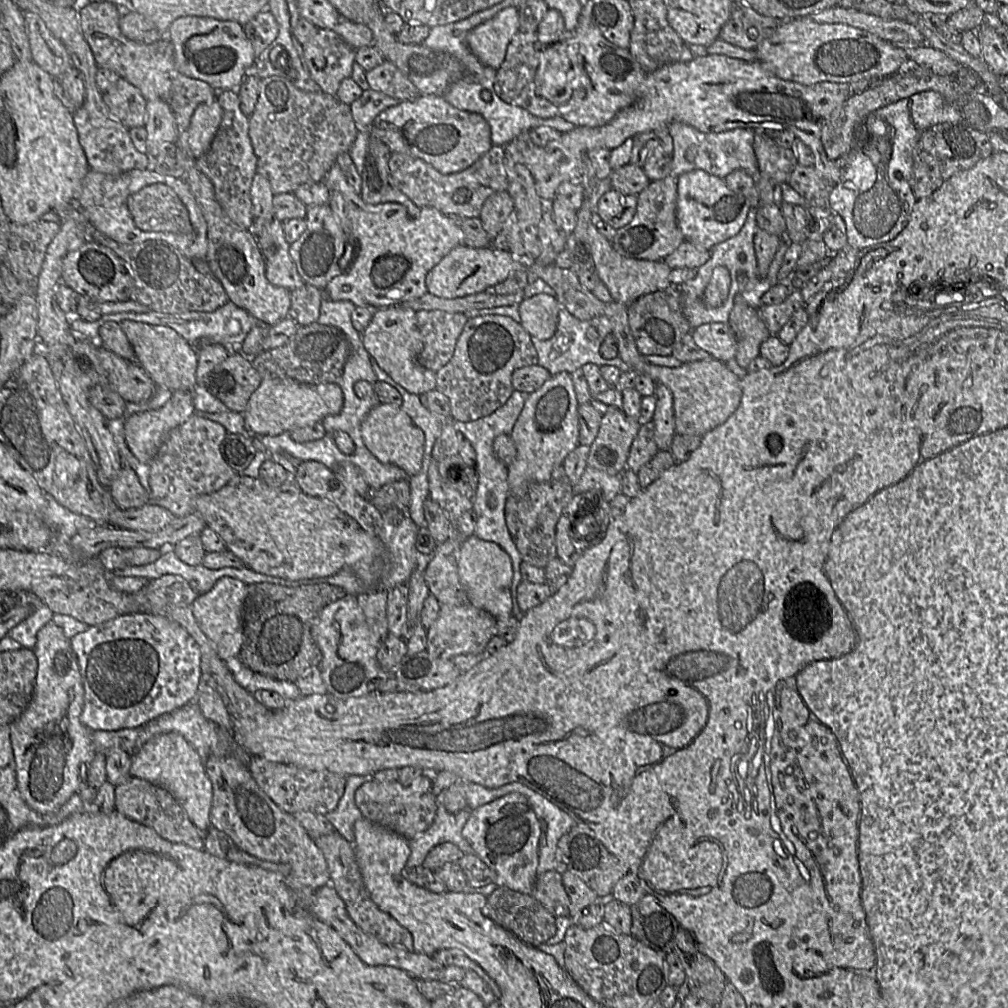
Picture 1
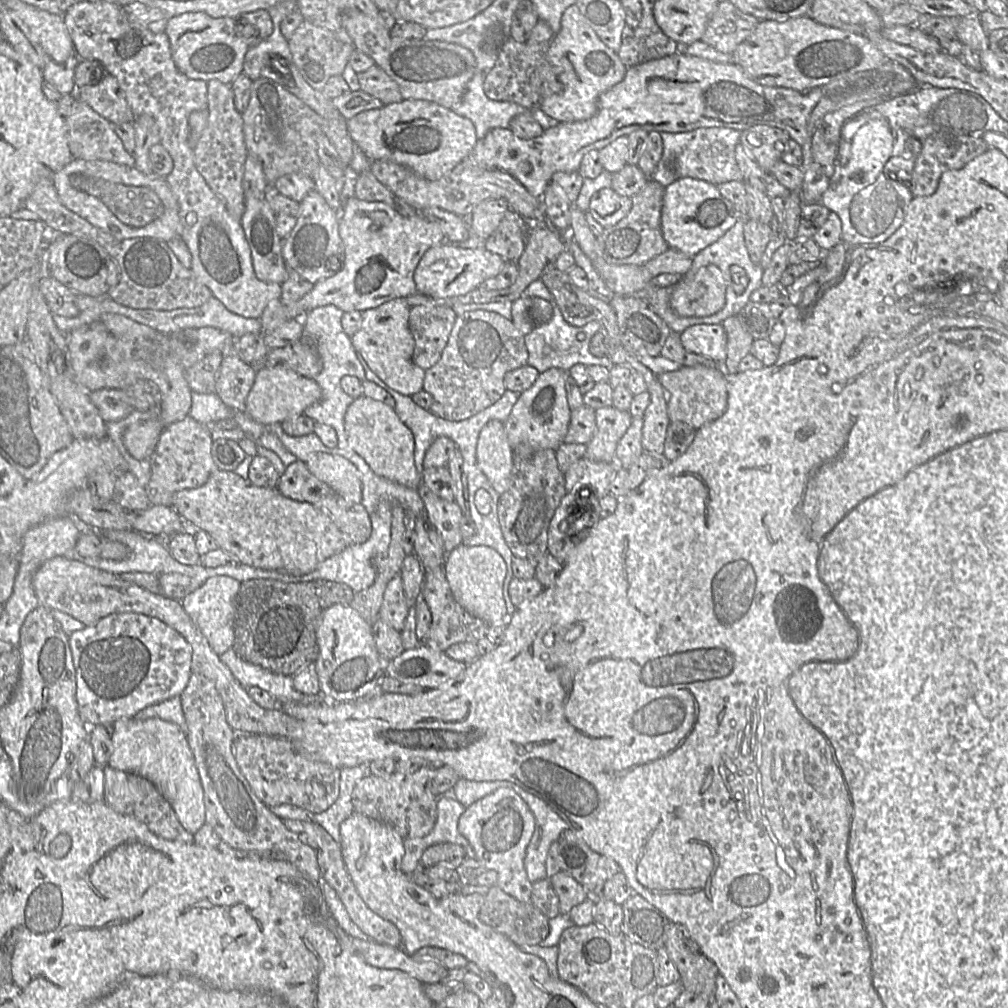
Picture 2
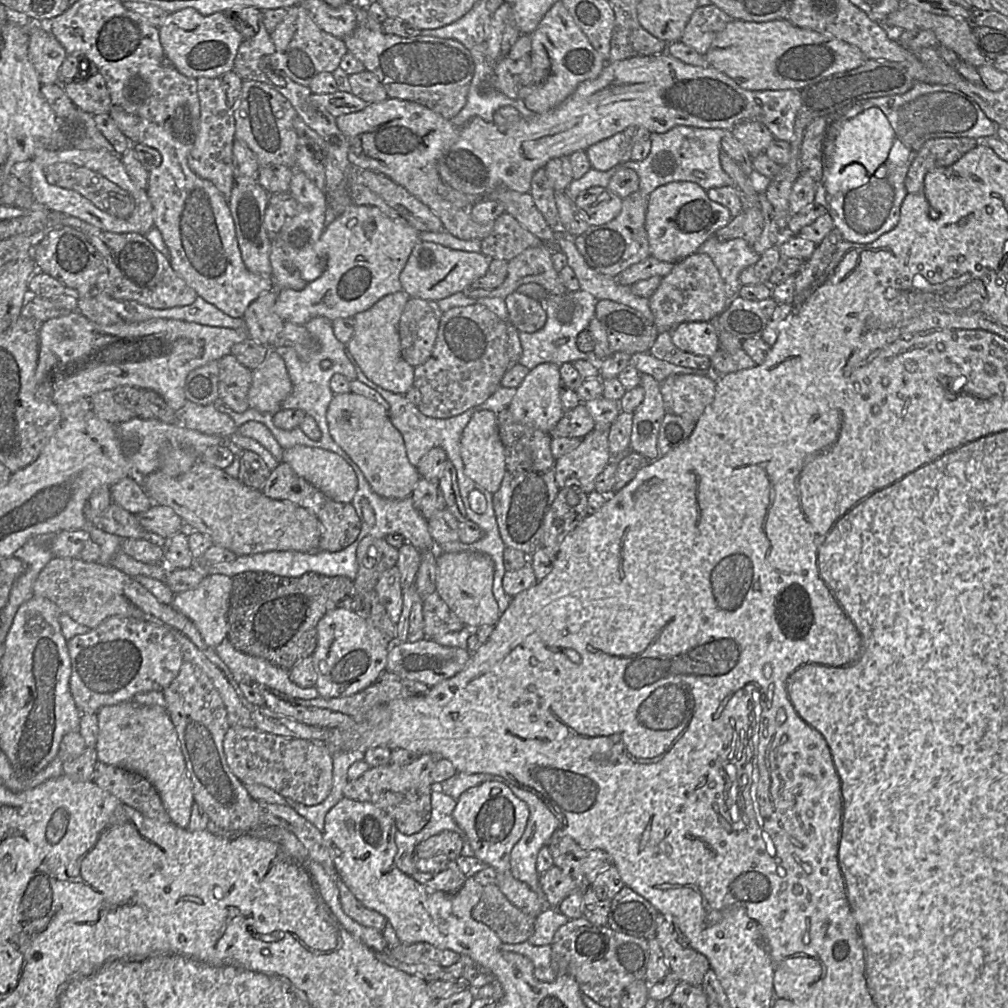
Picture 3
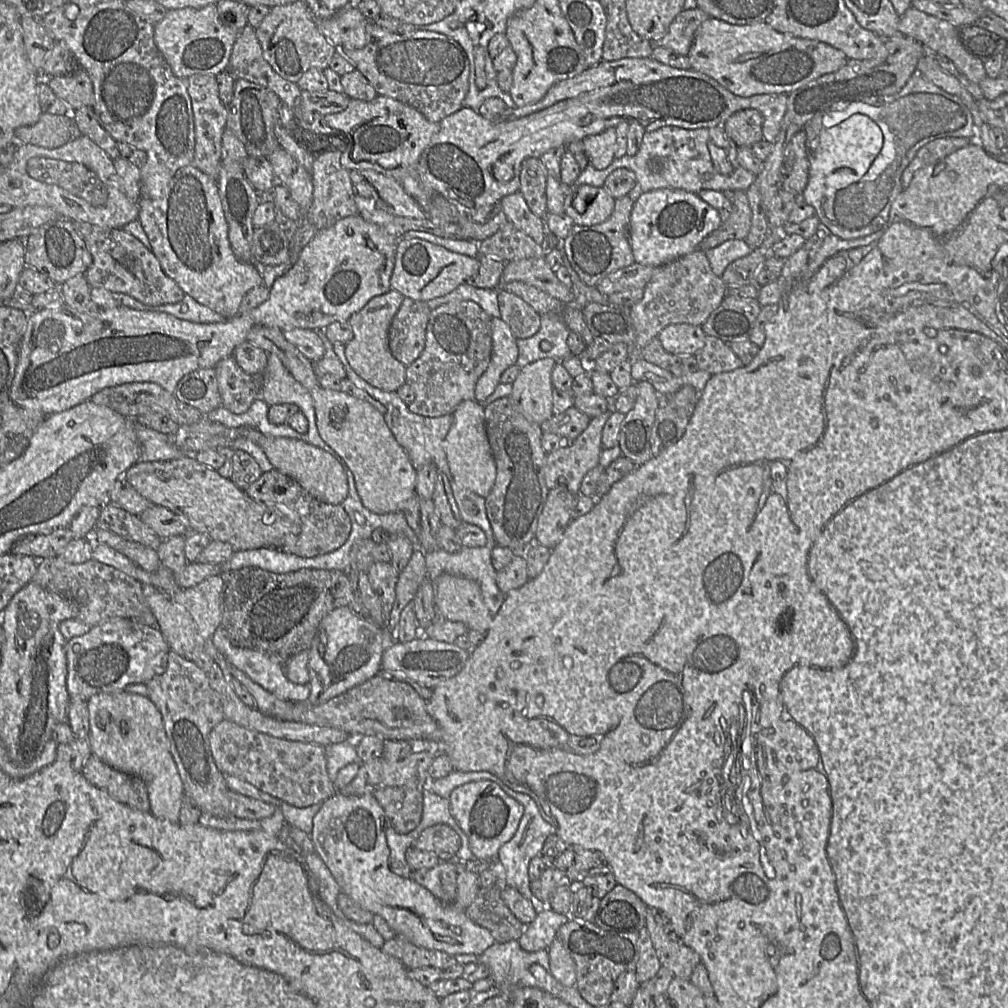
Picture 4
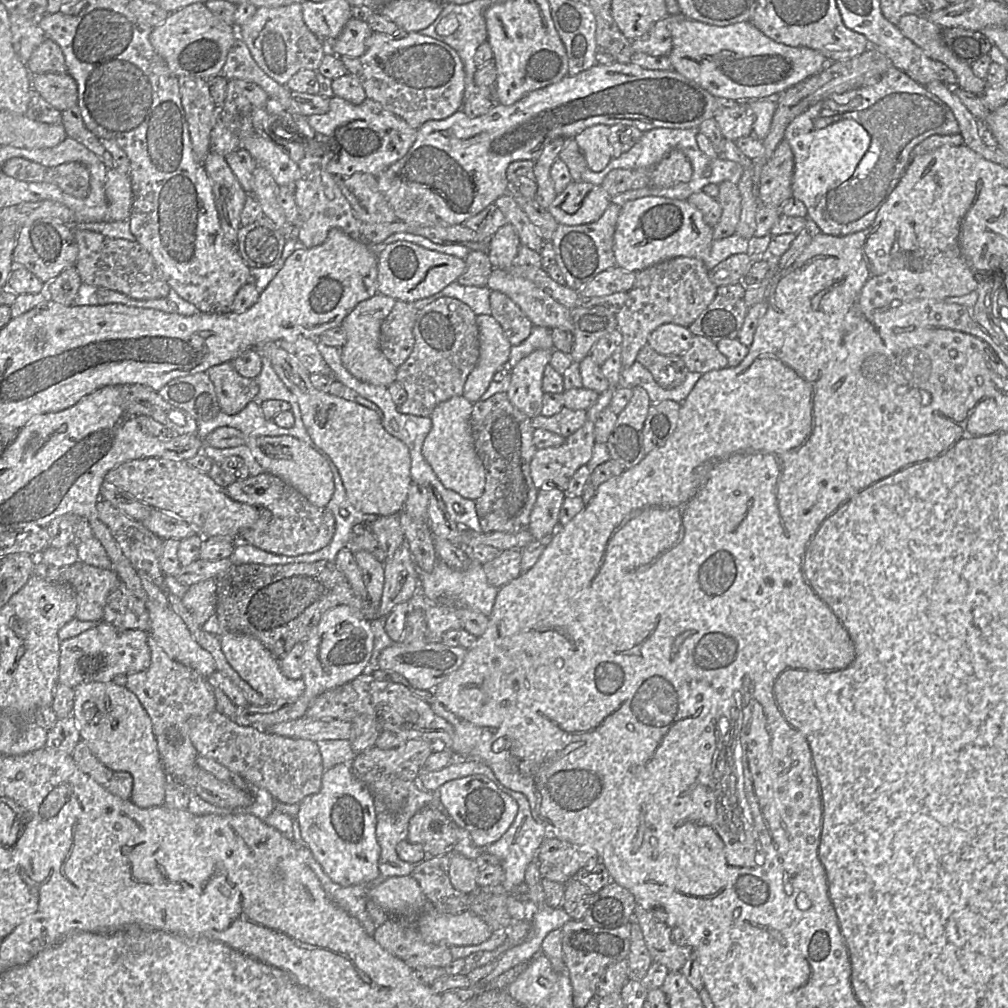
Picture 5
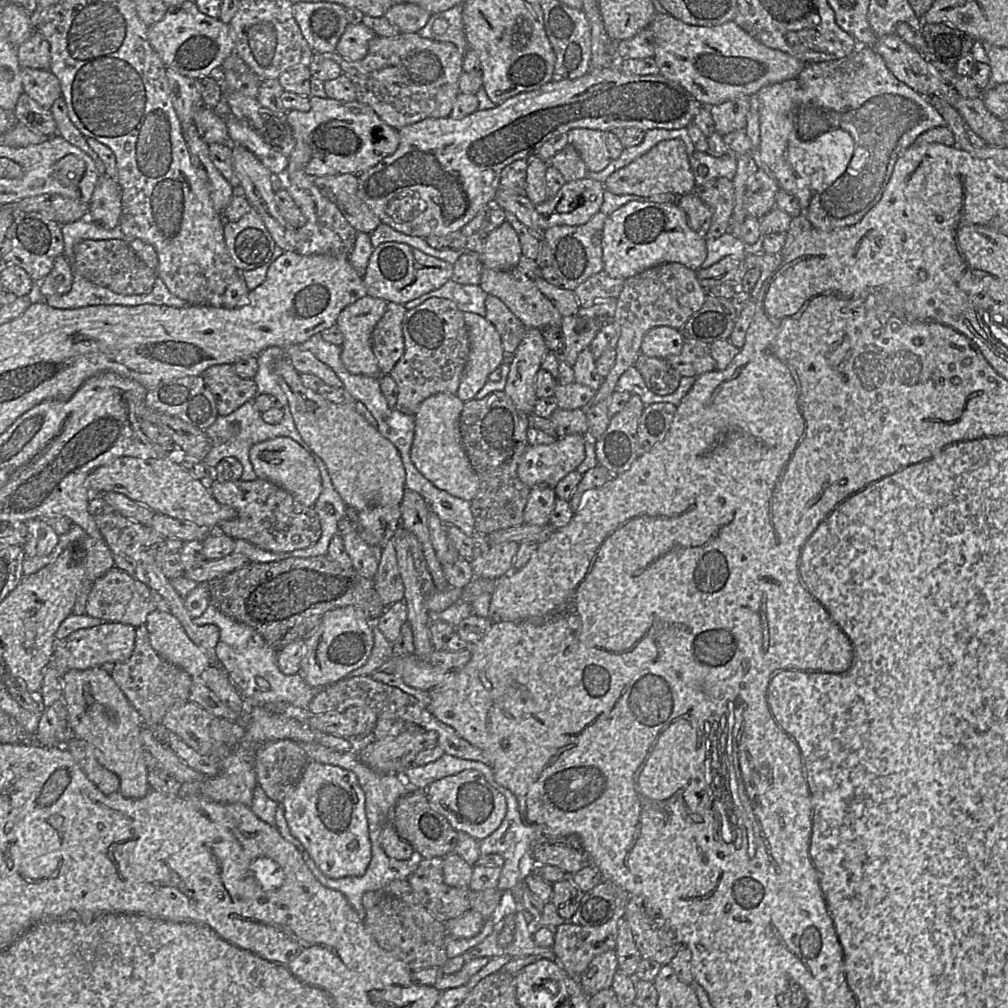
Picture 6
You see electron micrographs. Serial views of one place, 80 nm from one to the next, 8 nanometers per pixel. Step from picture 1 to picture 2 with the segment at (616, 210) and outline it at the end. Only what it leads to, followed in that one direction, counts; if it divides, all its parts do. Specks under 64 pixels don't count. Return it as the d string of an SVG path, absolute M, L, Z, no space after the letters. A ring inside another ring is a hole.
M604 188L591 197L588 213L606 228L616 225L631 208L632 197L619 195L612 188Z

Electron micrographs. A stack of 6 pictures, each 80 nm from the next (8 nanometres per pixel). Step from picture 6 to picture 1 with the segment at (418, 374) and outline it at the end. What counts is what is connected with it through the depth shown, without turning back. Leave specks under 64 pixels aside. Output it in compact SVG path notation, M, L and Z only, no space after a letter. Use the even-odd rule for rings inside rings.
M485 315L485 316L478 316L474 318L469 318L466 322L462 333L460 334L456 346L453 357L451 360L440 370L436 372L436 390L443 393L445 396L448 397L450 401L450 408L451 408L451 418L453 420L459 422L470 422L474 421L486 416L489 416L501 406L503 406L509 397L512 395L513 391L515 390L512 385L511 376L513 372L519 368L523 368L525 366L530 365L537 365L538 362L538 354L537 351L532 343L531 335L522 327L522 325L510 317L501 316L501 315Z

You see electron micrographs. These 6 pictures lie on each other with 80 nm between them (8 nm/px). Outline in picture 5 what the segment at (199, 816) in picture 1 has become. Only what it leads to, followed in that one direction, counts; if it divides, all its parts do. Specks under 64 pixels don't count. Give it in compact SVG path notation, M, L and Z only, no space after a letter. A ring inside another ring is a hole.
M86 682L73 688L73 718L76 721L81 740L85 741L97 759L107 768L117 772L127 772L133 778L130 801L140 808L164 805L165 787L170 779L158 751L152 722L137 696L118 683Z

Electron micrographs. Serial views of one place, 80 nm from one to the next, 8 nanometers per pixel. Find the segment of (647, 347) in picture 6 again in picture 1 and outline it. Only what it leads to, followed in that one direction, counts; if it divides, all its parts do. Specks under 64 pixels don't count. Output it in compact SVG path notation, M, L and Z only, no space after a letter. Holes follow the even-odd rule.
M728 323L702 324L693 328L690 334L697 346L708 352L714 359L723 363L735 360L737 339Z

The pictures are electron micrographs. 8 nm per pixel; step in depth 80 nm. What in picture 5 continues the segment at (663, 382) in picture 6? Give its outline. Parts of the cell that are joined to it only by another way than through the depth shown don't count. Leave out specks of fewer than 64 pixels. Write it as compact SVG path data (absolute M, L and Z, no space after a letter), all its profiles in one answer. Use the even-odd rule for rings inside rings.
M647 343L639 351L636 361L649 370L664 389L679 386L689 372L681 356L661 355Z

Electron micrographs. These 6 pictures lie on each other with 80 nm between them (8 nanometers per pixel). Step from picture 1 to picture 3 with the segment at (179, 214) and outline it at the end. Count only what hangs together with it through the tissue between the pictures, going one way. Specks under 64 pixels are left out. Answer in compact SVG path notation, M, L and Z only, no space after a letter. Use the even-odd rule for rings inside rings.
M55 163L45 168L44 175L49 184L75 191L117 218L127 218L135 208L135 202L126 190L88 168Z

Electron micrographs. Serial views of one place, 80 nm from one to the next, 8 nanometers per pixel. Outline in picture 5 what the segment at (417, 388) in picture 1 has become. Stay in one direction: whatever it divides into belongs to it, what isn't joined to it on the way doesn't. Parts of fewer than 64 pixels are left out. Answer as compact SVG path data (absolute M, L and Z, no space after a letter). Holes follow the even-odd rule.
M377 293L358 303L341 322L347 336L341 353L344 366L356 378L385 387L397 381L398 367L383 354L380 347L380 331L383 320L391 312L395 302L394 298Z

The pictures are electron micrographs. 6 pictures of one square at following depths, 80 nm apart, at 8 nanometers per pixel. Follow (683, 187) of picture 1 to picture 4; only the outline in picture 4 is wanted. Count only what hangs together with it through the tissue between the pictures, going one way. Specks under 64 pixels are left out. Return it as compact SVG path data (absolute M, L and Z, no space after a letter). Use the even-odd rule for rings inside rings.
M656 189L642 194L634 202L629 223L629 241L634 263L660 266L697 248L723 220L719 212L698 194L681 189Z

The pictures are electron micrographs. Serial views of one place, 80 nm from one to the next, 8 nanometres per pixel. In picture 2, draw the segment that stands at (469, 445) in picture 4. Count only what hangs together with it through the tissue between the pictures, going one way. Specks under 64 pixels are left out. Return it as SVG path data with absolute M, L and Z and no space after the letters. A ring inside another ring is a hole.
M491 420L483 427L477 443L476 458L478 467L493 488L499 494L507 491L512 481L514 458L504 422Z

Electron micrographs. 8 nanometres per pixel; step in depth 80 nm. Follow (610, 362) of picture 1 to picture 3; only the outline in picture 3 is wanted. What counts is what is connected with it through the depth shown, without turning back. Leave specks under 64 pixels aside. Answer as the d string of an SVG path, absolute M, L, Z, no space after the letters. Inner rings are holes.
M582 289L569 291L565 295L547 295L546 301L540 301L547 314L546 323L540 330L534 333L520 332L519 340L522 347L522 356L519 364L533 369L542 363L554 363L561 366L564 363L573 363L576 360L585 360L600 368L603 359L592 353L581 352L576 344L576 338L586 330L590 321L595 318L596 298ZM564 306L571 307L571 311L564 311Z

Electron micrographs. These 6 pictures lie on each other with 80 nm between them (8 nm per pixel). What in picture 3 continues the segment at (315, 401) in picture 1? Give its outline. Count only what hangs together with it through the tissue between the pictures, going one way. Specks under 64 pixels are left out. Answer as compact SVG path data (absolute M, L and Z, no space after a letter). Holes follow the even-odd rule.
M271 349L264 362L252 371L252 384L248 391L250 408L259 412L274 414L282 409L281 404L292 391L292 382L279 350Z

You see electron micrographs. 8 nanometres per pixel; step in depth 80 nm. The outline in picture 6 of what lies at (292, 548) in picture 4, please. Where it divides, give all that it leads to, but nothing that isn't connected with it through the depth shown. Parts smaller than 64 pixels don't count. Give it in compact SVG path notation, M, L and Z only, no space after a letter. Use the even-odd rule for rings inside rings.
M263 479L252 481L206 480L212 496L222 505L237 511L233 520L221 522L214 532L224 533L236 539L246 540L270 552L292 552L314 545L321 537L320 518L315 509L305 506L289 492Z

